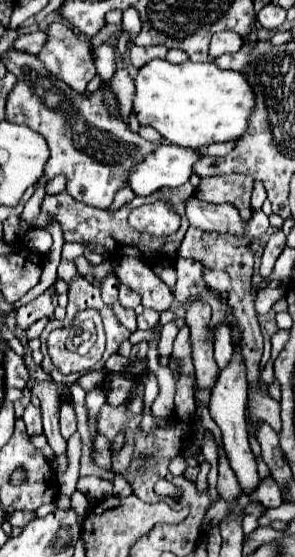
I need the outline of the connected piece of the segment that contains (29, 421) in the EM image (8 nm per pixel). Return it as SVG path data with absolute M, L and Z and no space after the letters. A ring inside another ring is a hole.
M29 405L23 413L23 421L27 427L27 435L35 437L35 435L43 435L43 425L41 425L41 411L35 405Z

